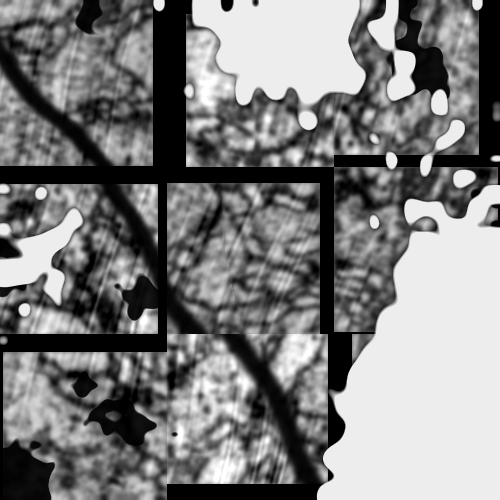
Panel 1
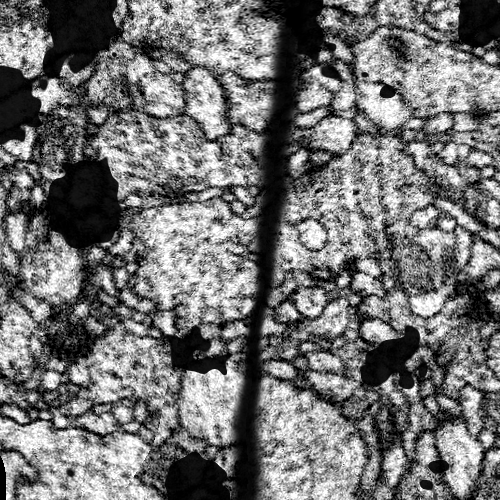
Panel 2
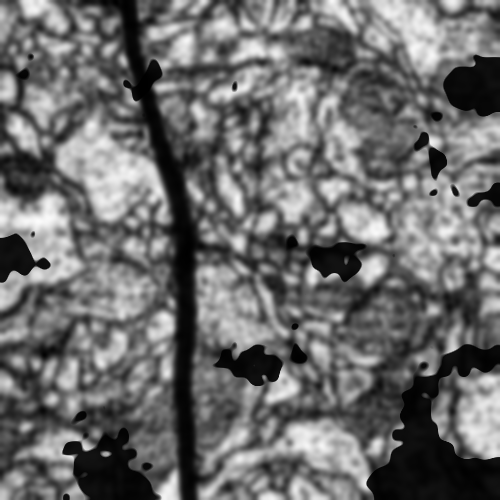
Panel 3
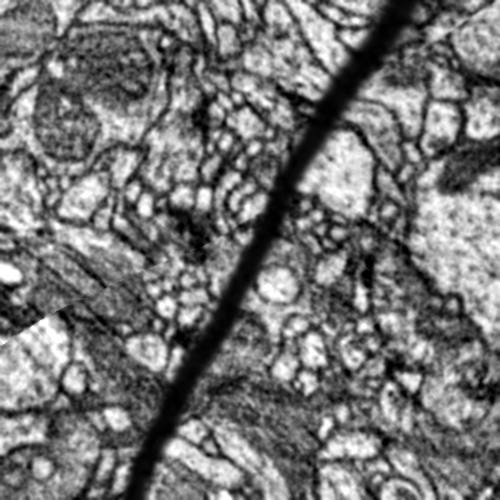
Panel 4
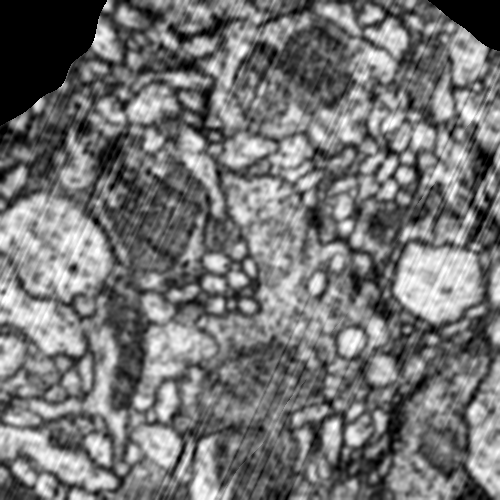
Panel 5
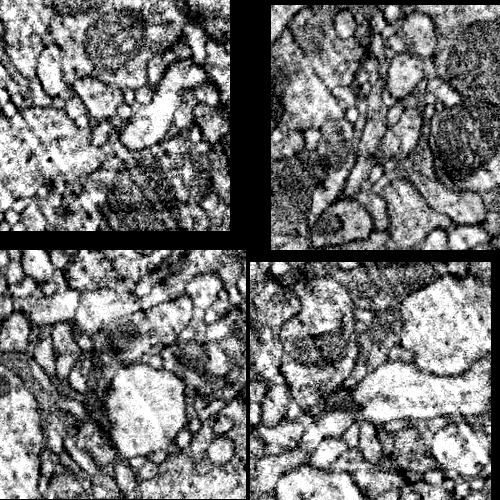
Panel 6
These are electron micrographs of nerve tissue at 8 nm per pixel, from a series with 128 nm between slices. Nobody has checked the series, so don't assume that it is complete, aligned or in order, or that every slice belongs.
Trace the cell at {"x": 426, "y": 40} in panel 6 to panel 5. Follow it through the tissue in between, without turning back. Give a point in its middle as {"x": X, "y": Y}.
{"x": 381, "y": 370}

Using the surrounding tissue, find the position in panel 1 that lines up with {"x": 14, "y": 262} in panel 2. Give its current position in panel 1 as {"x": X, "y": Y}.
{"x": 9, "y": 141}

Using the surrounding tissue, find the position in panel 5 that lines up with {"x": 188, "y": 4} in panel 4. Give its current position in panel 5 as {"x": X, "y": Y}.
{"x": 403, "y": 62}

